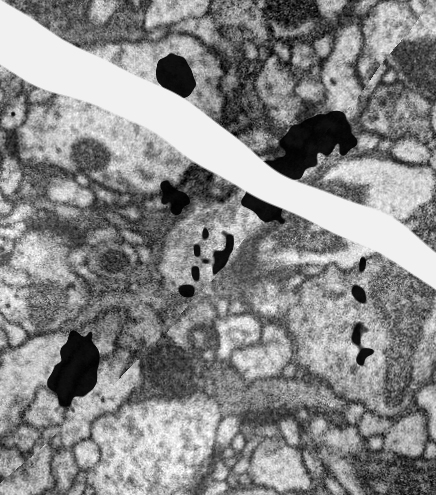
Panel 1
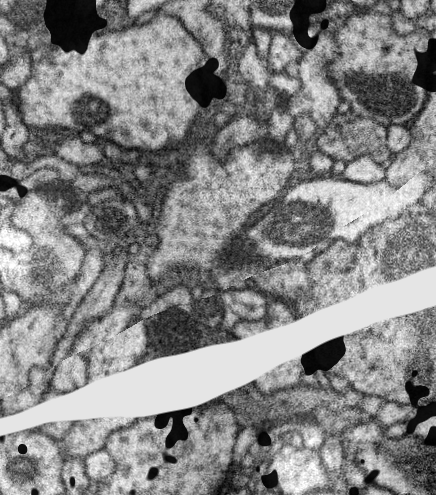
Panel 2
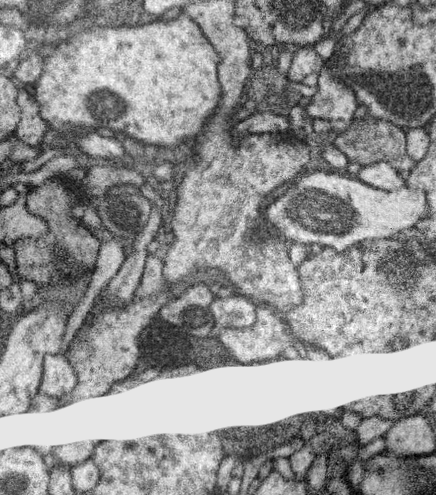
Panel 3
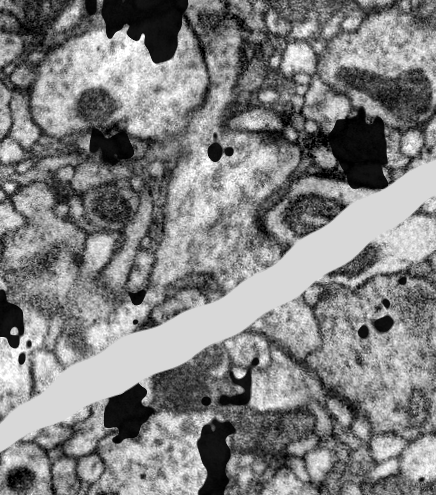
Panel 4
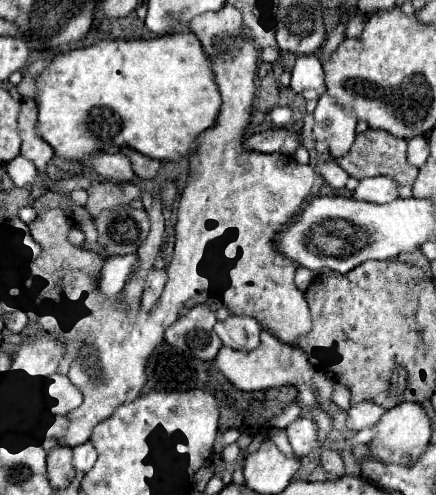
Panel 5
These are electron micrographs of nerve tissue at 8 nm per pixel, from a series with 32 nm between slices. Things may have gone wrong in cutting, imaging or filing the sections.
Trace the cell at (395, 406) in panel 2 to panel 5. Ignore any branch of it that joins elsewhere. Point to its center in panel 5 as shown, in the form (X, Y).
(365, 416)

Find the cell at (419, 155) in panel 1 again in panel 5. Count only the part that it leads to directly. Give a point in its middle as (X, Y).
(379, 190)

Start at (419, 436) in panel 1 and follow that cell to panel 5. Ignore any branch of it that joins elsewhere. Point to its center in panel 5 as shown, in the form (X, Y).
(403, 435)

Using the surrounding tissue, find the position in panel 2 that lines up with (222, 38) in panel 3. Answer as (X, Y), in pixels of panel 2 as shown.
(202, 30)

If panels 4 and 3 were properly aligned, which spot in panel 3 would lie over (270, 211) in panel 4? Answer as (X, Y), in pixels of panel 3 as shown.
(279, 205)

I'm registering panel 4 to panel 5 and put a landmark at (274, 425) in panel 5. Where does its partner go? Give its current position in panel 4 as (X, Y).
(291, 453)

